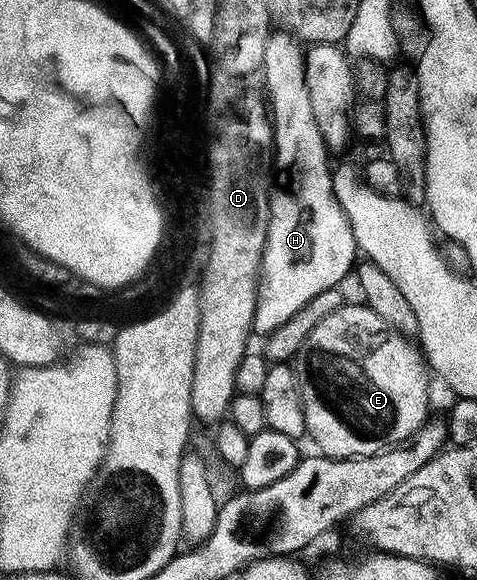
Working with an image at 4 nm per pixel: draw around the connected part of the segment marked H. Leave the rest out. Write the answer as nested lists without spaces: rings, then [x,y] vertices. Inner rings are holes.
[[[284,30],[272,31],[271,37],[265,42],[265,56],[261,77],[267,87],[266,99],[269,101],[269,115],[275,130],[274,155],[291,156],[291,181],[284,192],[276,191],[271,198],[271,213],[269,214],[269,230],[265,238],[263,264],[259,268],[259,293],[255,299],[256,333],[270,334],[277,326],[285,326],[301,306],[311,299],[317,298],[321,290],[338,288],[346,276],[352,275],[356,267],[357,249],[353,230],[349,226],[349,218],[335,197],[331,181],[332,165],[327,165],[329,149],[321,138],[321,130],[317,130],[317,118],[313,118],[313,105],[309,102],[309,86],[305,86],[305,66],[303,65],[304,49],[300,41],[290,32]]]

